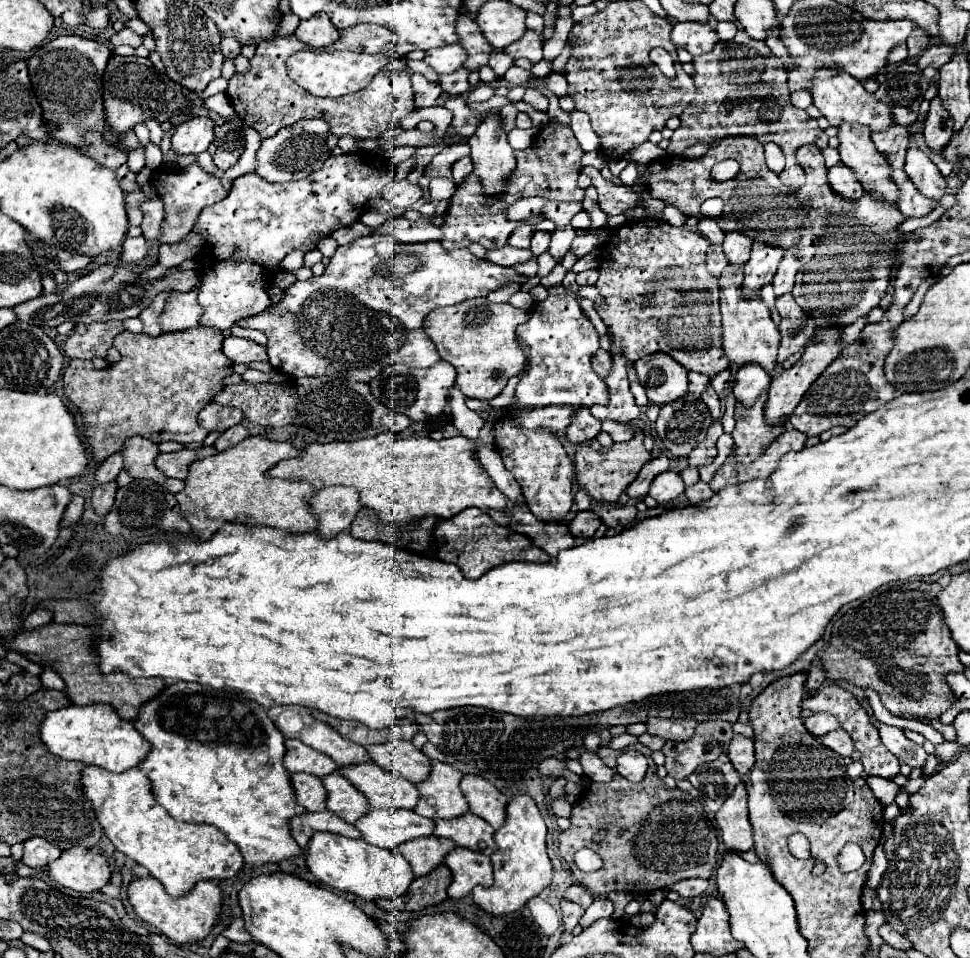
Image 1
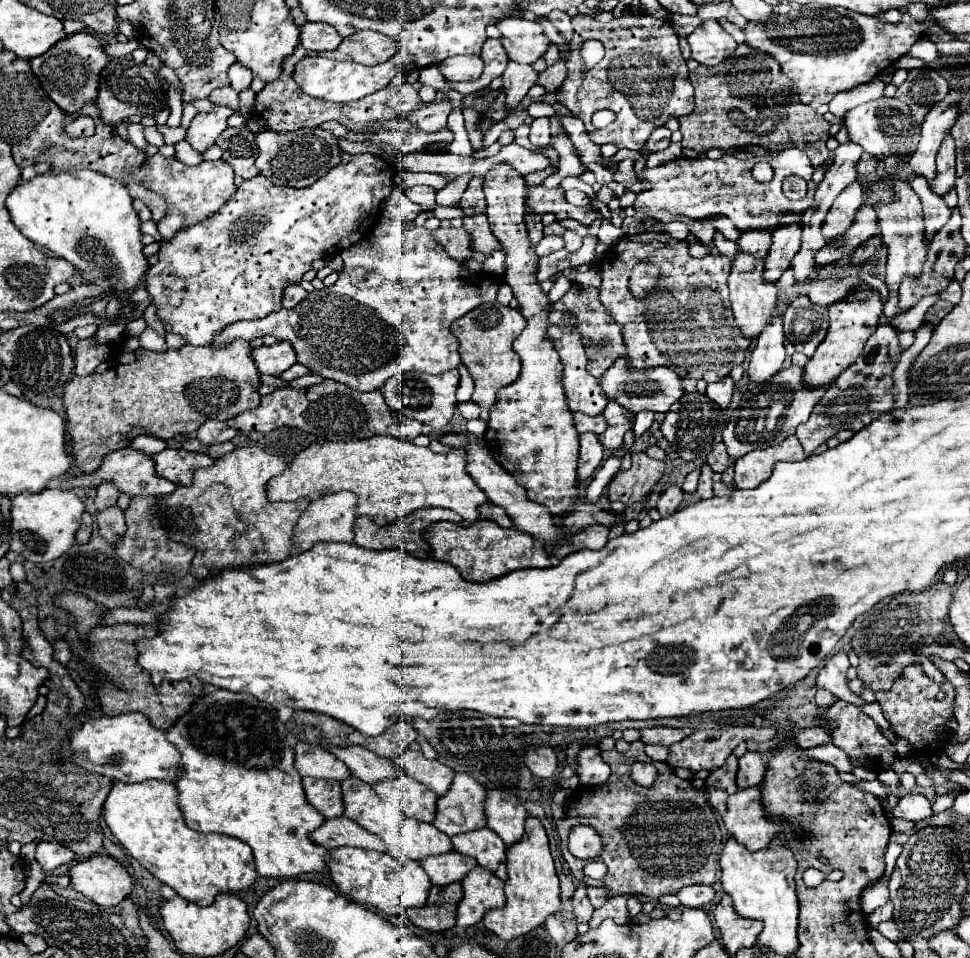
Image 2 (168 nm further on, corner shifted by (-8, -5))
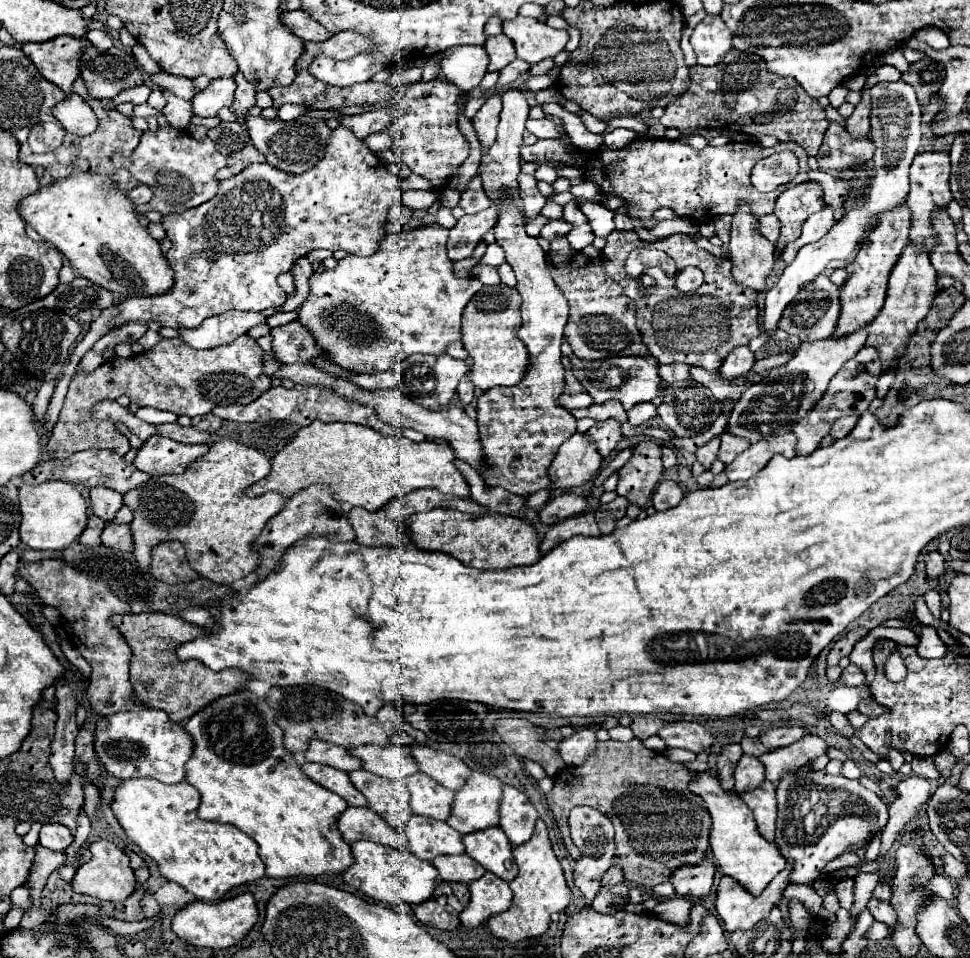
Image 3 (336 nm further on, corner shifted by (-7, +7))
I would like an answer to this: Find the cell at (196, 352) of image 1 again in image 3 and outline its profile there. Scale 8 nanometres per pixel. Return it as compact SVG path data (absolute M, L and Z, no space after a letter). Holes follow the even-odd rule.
M241 335L229 345L205 351L191 349L179 337L163 339L153 349L129 359L111 357L91 373L77 369L69 383L65 405L51 431L47 449L53 459L67 459L77 451L93 447L117 449L117 453L125 455L131 448L127 437L115 429L113 421L93 417L93 407L105 399L127 395L131 403L141 407L149 405L175 415L197 417L211 413L217 405L251 403L269 387L271 379L263 373L263 349L249 335Z

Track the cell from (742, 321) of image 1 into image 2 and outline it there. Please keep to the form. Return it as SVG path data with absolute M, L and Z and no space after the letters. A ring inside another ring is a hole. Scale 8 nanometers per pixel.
M738 251L734 261L732 261L732 271L728 277L728 287L730 287L730 303L732 303L732 313L734 319L740 327L740 331L748 337L758 337L760 331L768 325L768 321L774 315L776 309L776 285L766 281L762 277L764 273L764 261L750 257L748 253Z

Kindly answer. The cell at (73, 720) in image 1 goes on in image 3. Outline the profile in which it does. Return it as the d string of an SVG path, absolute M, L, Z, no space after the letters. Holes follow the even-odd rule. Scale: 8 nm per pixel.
M149 707L101 717L95 725L95 751L103 767L119 779L153 777L163 783L179 783L185 779L185 763L193 751L191 743L189 733L179 723L171 723L163 711Z

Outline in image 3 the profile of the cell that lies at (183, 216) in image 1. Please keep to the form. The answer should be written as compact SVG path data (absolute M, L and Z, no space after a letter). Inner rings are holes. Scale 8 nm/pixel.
M167 127L167 129L159 129L157 133L145 131L135 151L129 157L115 153L113 163L117 167L129 169L137 181L153 189L153 199L147 205L137 207L139 213L159 211L161 215L169 215L169 213L187 211L191 207L209 201L219 189L219 181L215 179L215 173L227 167L227 157L217 151L215 143L209 137L203 141L195 141L189 133Z

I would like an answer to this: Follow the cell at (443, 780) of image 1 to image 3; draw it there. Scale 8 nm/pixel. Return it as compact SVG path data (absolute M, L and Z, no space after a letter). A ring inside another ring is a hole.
M473 771L465 785L455 791L447 823L463 835L499 825L501 785L497 777Z

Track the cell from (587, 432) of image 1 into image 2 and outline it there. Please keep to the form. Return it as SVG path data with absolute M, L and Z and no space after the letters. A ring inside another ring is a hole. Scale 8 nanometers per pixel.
M580 433L580 459L578 459L578 481L586 481L600 467L604 447L594 433Z

